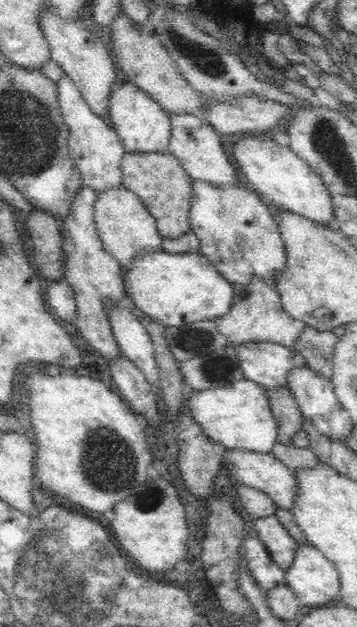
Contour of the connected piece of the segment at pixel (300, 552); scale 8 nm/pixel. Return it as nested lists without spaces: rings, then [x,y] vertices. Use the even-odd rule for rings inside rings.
[[[294,540],[294,558],[284,570],[284,584],[296,594],[296,598],[306,606],[328,604],[328,600],[338,600],[338,572],[334,564],[308,540]]]

